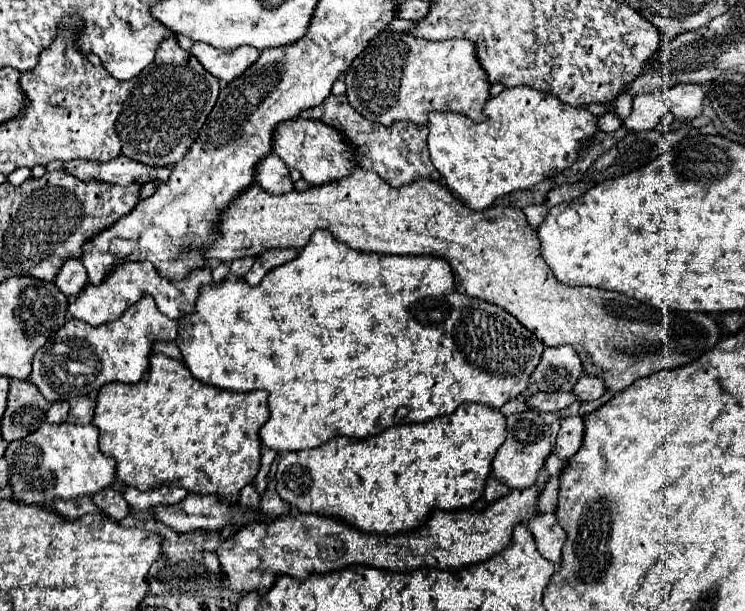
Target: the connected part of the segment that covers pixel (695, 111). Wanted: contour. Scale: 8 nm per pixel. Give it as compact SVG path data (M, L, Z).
M677 84L665 90L665 94L671 102L671 112L677 120L693 120L701 114L705 92L699 84Z

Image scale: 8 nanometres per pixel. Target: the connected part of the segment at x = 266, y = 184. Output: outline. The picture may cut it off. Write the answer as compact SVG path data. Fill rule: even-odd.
M271 152L257 166L257 184L269 194L283 194L283 192L293 190L293 180L289 176L289 168L275 152Z

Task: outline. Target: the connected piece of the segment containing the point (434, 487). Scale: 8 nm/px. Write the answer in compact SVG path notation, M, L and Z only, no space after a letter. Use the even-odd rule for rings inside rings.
M465 402L445 418L433 418L419 424L395 424L365 440L353 440L347 436L331 438L317 448L285 454L275 476L277 492L285 502L299 508L299 512L349 520L349 524L365 532L395 534L411 530L417 528L433 508L461 510L481 498L481 492L485 492L485 480L491 474L491 460L497 448L505 442L505 428L505 416L499 410L485 404Z

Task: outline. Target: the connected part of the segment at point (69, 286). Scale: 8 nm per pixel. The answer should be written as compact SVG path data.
M73 258L73 260L67 260L63 266L61 266L61 272L57 274L55 278L55 284L57 288L65 294L65 296L75 296L79 294L85 284L87 284L87 272L83 268L83 264Z

